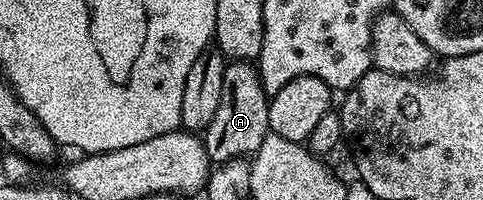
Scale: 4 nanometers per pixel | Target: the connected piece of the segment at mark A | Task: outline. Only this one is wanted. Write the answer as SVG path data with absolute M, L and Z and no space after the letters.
M230 62L224 72L223 91L216 116L204 131L206 151L211 163L221 164L237 158L249 159L264 143L266 134L270 133L268 108L270 98L258 75L254 62Z

